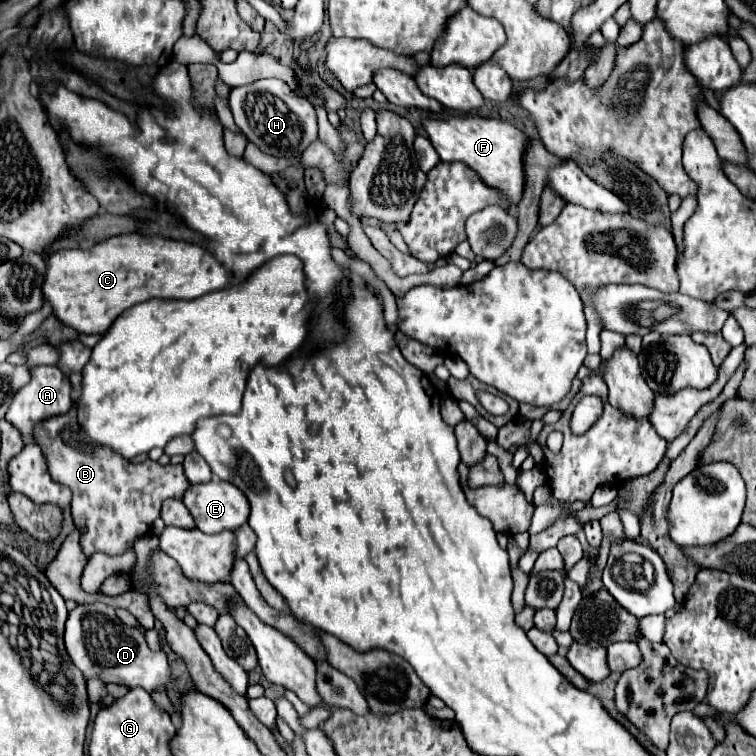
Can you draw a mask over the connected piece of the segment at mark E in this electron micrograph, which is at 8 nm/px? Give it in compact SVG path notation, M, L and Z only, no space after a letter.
M213 478L207 484L195 484L195 486L191 486L185 492L183 502L185 502L187 510L191 512L197 528L201 532L205 532L205 534L217 534L221 530L235 530L241 524L245 524L247 518L249 518L249 502L243 496L243 492L237 486L233 486L229 482L223 482L219 478Z

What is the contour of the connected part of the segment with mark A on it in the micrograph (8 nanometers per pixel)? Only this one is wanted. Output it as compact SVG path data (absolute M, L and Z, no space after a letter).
M39 366L39 368L31 368L31 382L17 392L5 420L19 430L25 442L31 442L37 424L41 424L47 418L67 414L71 406L73 406L73 398L71 398L69 378L57 366Z

